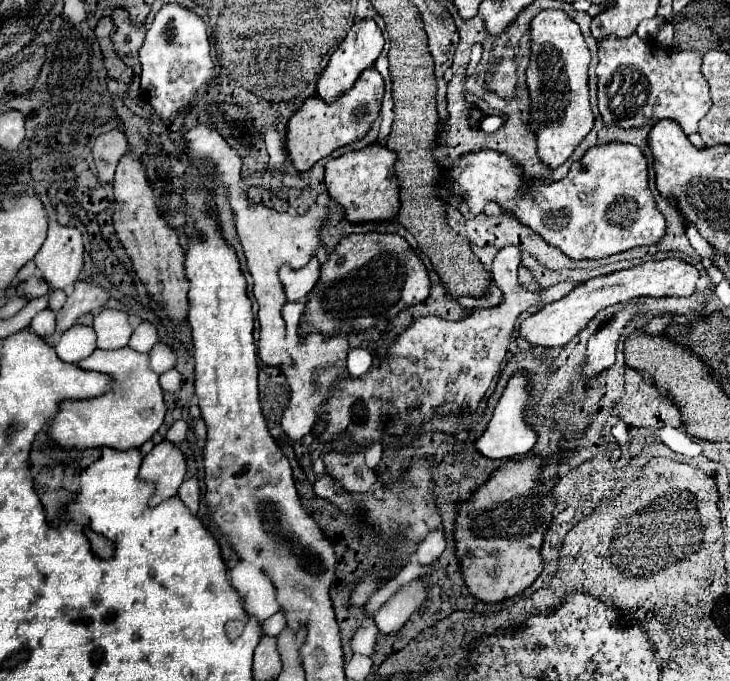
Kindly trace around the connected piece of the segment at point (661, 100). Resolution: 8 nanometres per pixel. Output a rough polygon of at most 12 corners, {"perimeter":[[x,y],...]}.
{"perimeter":[[638,38],[600,42],[604,124],[710,110],[702,54]]}

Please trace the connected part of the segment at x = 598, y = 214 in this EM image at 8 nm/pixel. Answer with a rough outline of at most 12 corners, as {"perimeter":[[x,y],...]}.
{"perimeter":[[592,146],[560,182],[478,150],[440,196],[494,200],[572,260],[658,244],[638,146]]}

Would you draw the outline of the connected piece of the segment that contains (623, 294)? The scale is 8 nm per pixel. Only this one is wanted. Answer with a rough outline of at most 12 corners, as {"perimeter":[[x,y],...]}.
{"perimeter":[[680,258],[590,278],[518,328],[566,346],[602,308],[638,296],[686,298],[700,270]]}

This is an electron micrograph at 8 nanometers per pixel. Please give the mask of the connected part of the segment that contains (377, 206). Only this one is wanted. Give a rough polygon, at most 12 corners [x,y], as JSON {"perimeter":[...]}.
{"perimeter":[[382,144],[326,164],[350,222],[400,210],[396,154]]}

